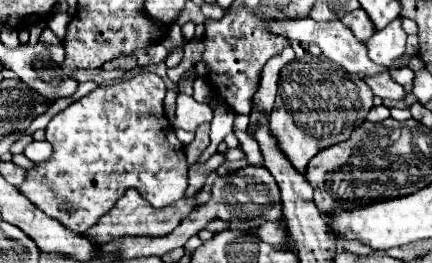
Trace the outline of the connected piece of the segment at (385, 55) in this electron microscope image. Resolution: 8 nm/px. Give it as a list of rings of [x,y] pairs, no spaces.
[[[399,17],[383,31],[373,33],[365,45],[369,49],[369,57],[377,65],[391,69],[393,61],[405,53],[405,41],[407,41],[407,33],[401,29],[401,17]]]

